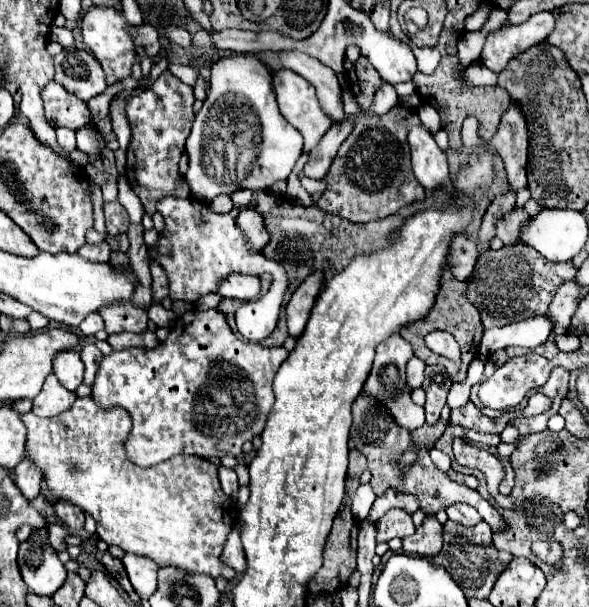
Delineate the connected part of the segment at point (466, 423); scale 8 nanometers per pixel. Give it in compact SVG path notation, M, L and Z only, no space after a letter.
M469 402L465 408L451 412L451 424L459 424L467 430L477 430L481 434L501 434L512 418L516 418L519 412L506 412L499 418L489 418L481 414L473 402Z

